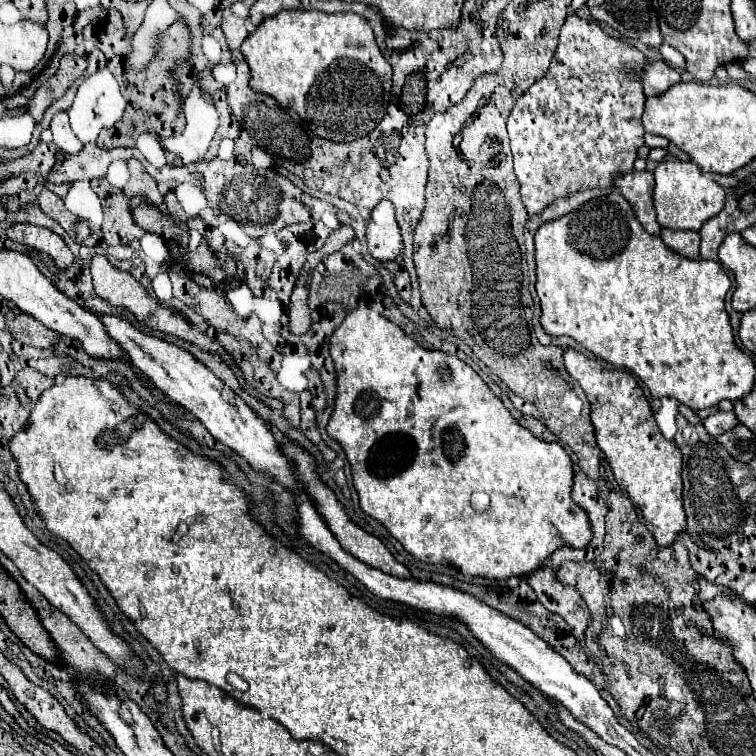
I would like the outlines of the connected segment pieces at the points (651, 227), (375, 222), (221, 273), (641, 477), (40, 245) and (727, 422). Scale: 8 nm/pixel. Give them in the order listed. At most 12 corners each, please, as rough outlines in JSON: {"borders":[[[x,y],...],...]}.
{"borders":[[[650,171],[616,175],[614,187],[632,205],[646,233],[660,235]],[[380,201],[366,227],[376,261],[402,253],[390,201]],[[206,241],[184,249],[188,271],[208,275],[214,285],[236,275],[232,259],[220,259]],[[564,351],[596,445],[658,545],[684,531],[682,457],[636,377]],[[12,225],[6,237],[46,253],[58,269],[74,261],[64,239],[36,225]],[[716,411],[702,421],[708,435],[736,427],[736,415]]]}

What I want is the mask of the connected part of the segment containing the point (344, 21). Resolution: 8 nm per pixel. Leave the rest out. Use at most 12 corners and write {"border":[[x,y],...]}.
{"border":[[284,11],[250,87],[330,141],[370,133],[392,67],[356,13]]}

